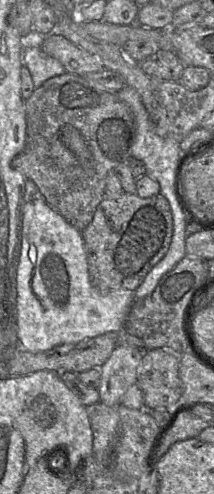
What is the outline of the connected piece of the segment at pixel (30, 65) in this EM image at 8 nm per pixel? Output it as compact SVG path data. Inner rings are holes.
M39 47L27 48L22 63L28 68L35 88L50 78L67 73L58 60L44 53Z

